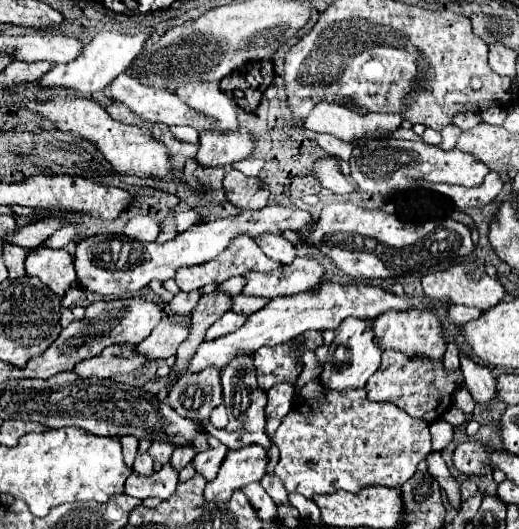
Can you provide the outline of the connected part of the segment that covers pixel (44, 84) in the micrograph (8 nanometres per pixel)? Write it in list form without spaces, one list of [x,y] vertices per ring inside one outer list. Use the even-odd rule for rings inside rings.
[[[143,28],[137,34],[121,34],[121,32],[99,32],[83,50],[83,54],[71,62],[57,64],[51,72],[47,72],[41,80],[41,88],[65,88],[73,90],[83,96],[91,96],[99,90],[103,90],[111,80],[115,80],[119,74],[123,74],[137,56],[143,54],[145,44],[151,38],[151,28]]]

